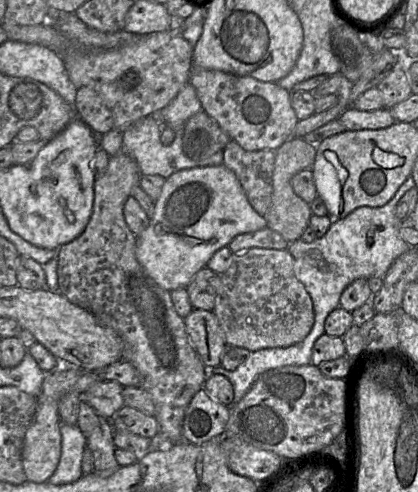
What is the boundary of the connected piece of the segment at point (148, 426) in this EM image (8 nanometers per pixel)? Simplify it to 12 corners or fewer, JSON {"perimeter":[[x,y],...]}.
{"perimeter":[[123,406],[111,418],[114,430],[152,439],[154,416]]}

